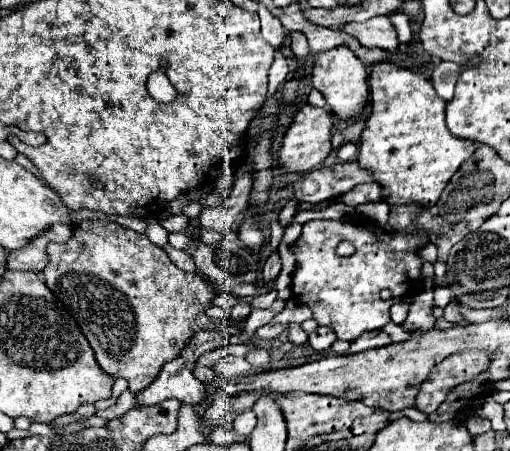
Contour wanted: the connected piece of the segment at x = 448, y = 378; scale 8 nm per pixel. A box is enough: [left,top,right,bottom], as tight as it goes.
[415,350,489,414]

